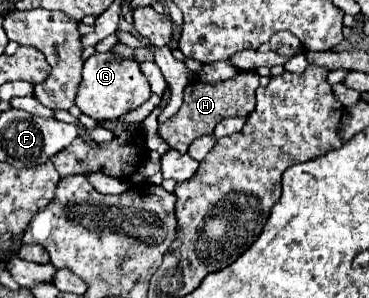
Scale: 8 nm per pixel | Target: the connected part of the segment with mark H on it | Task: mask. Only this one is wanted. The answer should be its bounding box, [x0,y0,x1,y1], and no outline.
[159,72,259,154]

